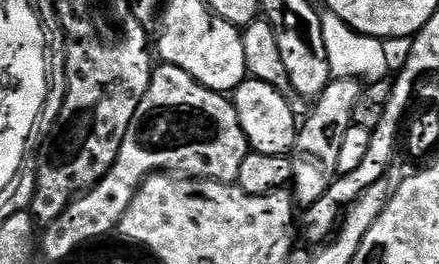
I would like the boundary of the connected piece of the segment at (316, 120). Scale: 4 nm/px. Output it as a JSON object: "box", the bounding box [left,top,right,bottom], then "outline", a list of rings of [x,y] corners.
{"box":[291,79,363,206],"outline":[[[330,79],[323,94],[310,107],[308,116],[300,121],[297,141],[291,153],[293,182],[291,191],[296,203],[308,206],[319,202],[323,194],[337,180],[339,170],[339,149],[343,147],[343,134],[352,126],[355,106],[363,87],[359,80]]]}

